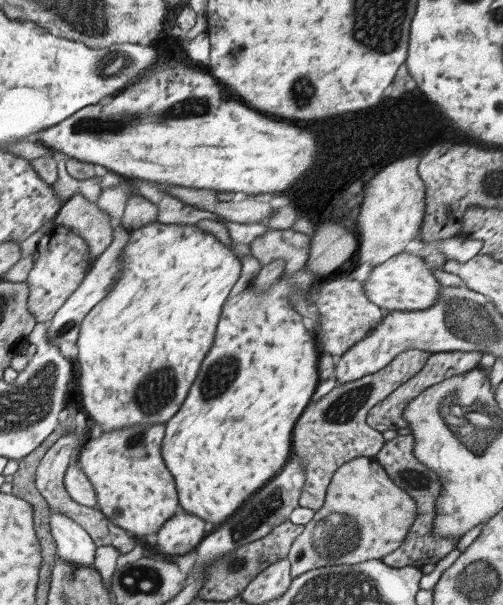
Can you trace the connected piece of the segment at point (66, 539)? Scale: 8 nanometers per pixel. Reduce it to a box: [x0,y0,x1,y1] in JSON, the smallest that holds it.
[50,508,98,567]

